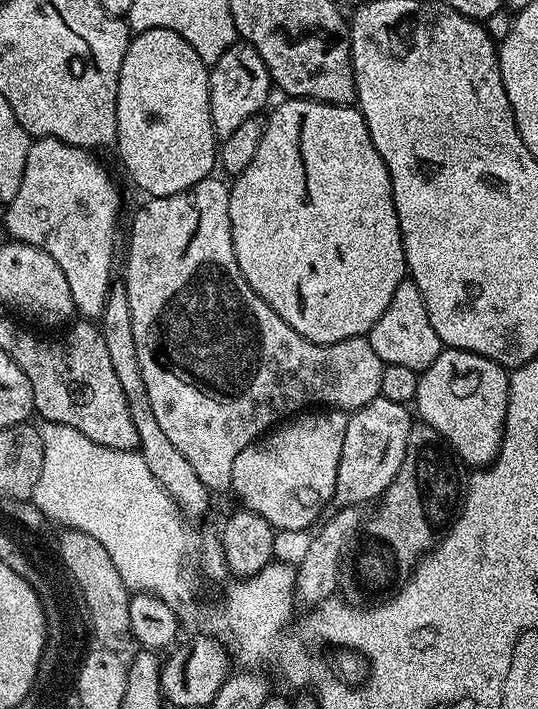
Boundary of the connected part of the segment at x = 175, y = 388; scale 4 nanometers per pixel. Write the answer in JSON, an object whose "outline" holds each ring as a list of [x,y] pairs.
{"outline":[[[209,178],[198,182],[193,188],[187,188],[185,192],[170,194],[169,196],[153,196],[145,199],[145,204],[136,212],[132,220],[132,233],[128,236],[128,269],[124,272],[122,286],[128,295],[130,306],[130,318],[134,330],[134,346],[138,350],[138,366],[142,366],[142,382],[146,382],[146,394],[150,394],[150,407],[158,417],[158,423],[162,425],[162,431],[166,438],[178,446],[178,451],[185,456],[186,462],[194,466],[194,471],[206,486],[209,493],[228,492],[232,487],[232,471],[234,470],[234,458],[246,450],[246,446],[255,444],[261,436],[265,435],[273,426],[311,409],[313,406],[327,406],[332,410],[353,413],[358,408],[365,408],[370,402],[374,402],[380,396],[382,386],[382,374],[384,366],[378,354],[374,354],[374,346],[370,346],[367,336],[355,336],[346,338],[342,342],[333,344],[319,344],[310,342],[298,334],[274,310],[260,297],[258,293],[246,282],[242,270],[238,270],[238,258],[234,258],[234,242],[230,230],[230,188],[227,183]]]}

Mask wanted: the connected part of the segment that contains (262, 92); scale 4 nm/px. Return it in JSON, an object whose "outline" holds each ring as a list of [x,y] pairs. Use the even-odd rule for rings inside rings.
{"outline":[[[232,44],[226,54],[222,54],[222,58],[218,58],[218,62],[211,65],[208,74],[210,118],[217,137],[234,134],[234,130],[238,130],[238,126],[242,126],[246,118],[263,113],[269,107],[268,95],[271,92],[274,92],[272,75],[266,70],[266,62],[262,62],[262,54],[258,54],[252,44]]]}

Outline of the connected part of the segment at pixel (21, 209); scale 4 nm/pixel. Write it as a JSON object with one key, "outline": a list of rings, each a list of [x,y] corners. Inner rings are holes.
{"outline":[[[41,136],[33,139],[28,146],[26,154],[26,170],[22,170],[22,186],[18,186],[18,194],[12,200],[7,201],[4,212],[4,228],[9,232],[13,241],[29,244],[35,248],[41,248],[58,266],[62,266],[62,274],[66,274],[66,283],[70,285],[70,294],[74,298],[74,306],[77,313],[84,318],[100,318],[104,315],[104,307],[108,301],[108,295],[112,292],[114,281],[112,271],[116,268],[116,231],[120,228],[120,188],[116,185],[114,177],[108,173],[108,168],[99,160],[95,151],[87,148],[79,148],[73,144],[67,144],[61,140],[55,140],[49,136]]]}

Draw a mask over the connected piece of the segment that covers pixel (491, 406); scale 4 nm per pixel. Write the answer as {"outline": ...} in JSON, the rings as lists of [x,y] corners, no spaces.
{"outline":[[[445,347],[438,358],[419,373],[415,415],[432,427],[445,445],[469,464],[469,469],[479,470],[491,465],[504,437],[509,375],[509,369],[482,354]]]}

